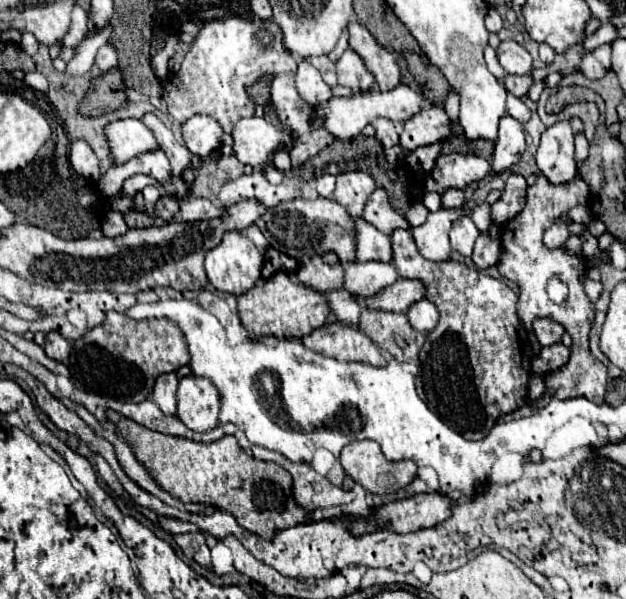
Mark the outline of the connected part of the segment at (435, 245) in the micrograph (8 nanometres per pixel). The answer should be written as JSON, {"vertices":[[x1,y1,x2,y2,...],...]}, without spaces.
{"vertices":[[441,207,439,211,429,213,429,217,423,225,411,229,413,241,425,259,431,259,431,261,449,259,449,253,451,253,449,229,451,229,451,221,457,219,459,215,463,215,461,209,443,209]]}

